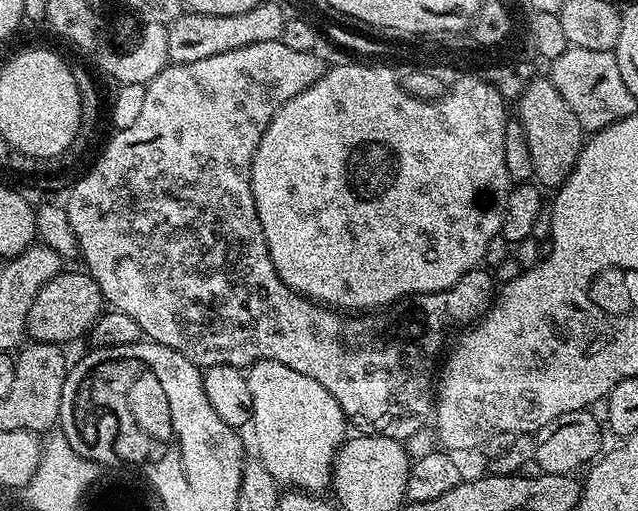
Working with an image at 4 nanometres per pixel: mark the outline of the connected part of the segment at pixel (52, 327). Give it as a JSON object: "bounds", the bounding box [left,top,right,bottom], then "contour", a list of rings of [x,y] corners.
{"bounds":[28,274,106,344],"contour":[[[55,274],[46,285],[38,292],[34,304],[28,313],[29,339],[38,342],[55,342],[65,344],[71,338],[80,338],[89,333],[96,325],[97,318],[105,309],[106,303],[102,292],[91,274]]]}

